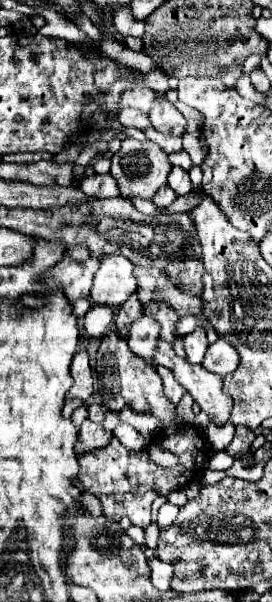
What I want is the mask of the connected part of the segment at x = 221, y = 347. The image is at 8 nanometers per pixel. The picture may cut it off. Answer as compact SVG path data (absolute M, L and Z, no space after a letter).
M218 339L216 343L212 343L206 351L206 357L202 361L202 365L218 375L228 375L238 367L238 353L236 349L226 341L226 339Z

